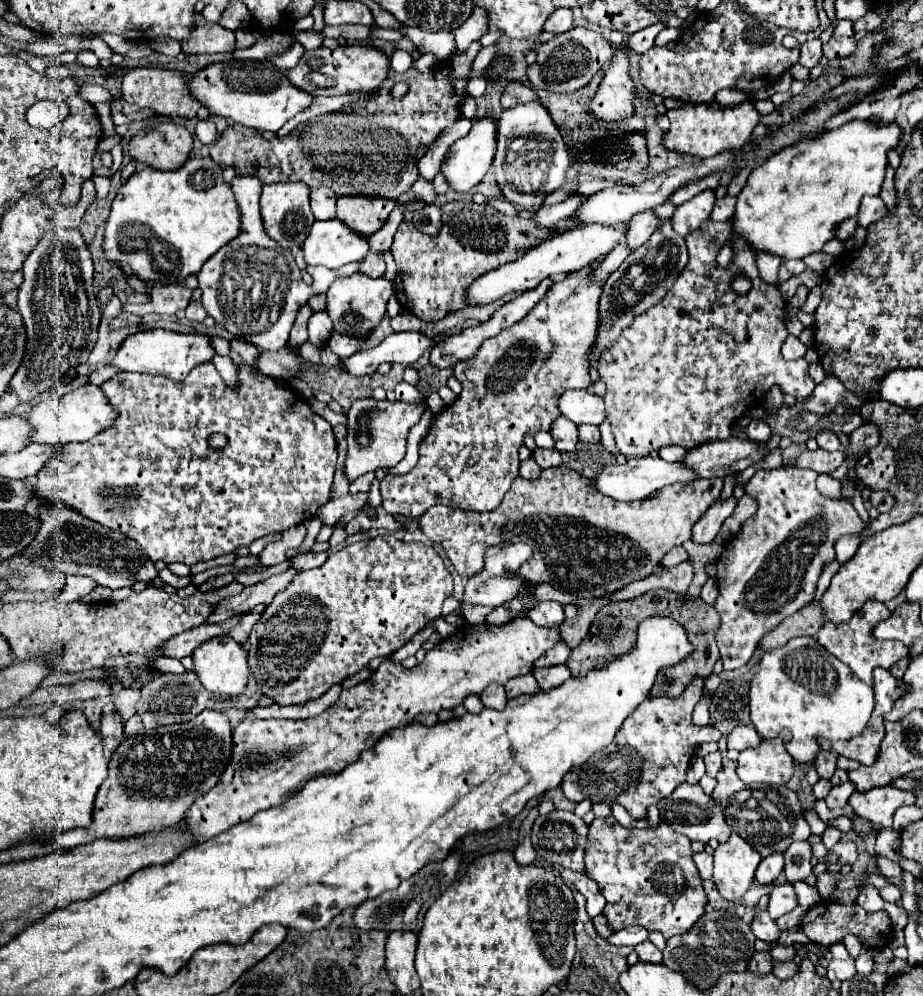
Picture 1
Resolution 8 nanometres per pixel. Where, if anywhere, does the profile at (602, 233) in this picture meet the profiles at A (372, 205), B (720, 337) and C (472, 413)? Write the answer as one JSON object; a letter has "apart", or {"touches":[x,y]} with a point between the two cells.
{"A":"apart","B":"apart","C":{"touches":[572,271]}}

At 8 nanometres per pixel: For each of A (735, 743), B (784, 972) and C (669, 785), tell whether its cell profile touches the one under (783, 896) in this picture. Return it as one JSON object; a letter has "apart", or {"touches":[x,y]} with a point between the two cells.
{"A":"apart","B":"apart","C":"apart"}

